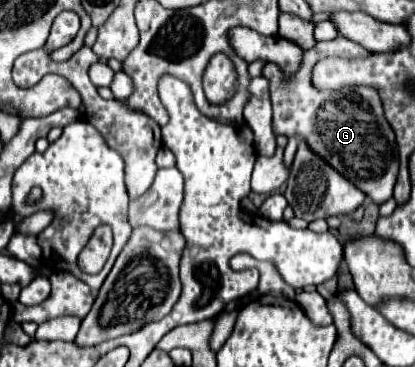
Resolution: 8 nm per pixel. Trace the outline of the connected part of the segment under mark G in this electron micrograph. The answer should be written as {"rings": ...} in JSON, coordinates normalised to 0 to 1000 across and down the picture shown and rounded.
{"rings":[[[802,104],[793,114],[764,114],[749,136],[730,147],[720,196],[682,223],[677,191],[667,174],[643,169],[629,191],[629,207],[648,218],[653,283],[658,283],[655,338],[665,368],[720,371],[740,387],[754,420],[773,420],[793,452],[817,463],[841,496],[880,523],[904,556],[923,556],[947,534],[947,507],[961,469],[961,414],[942,343],[923,316],[923,289],[908,245],[894,240],[827,240],[812,251],[764,245],[749,229],[749,185],[764,163],[788,153],[860,158],[884,153],[889,142],[836,109]]]}

